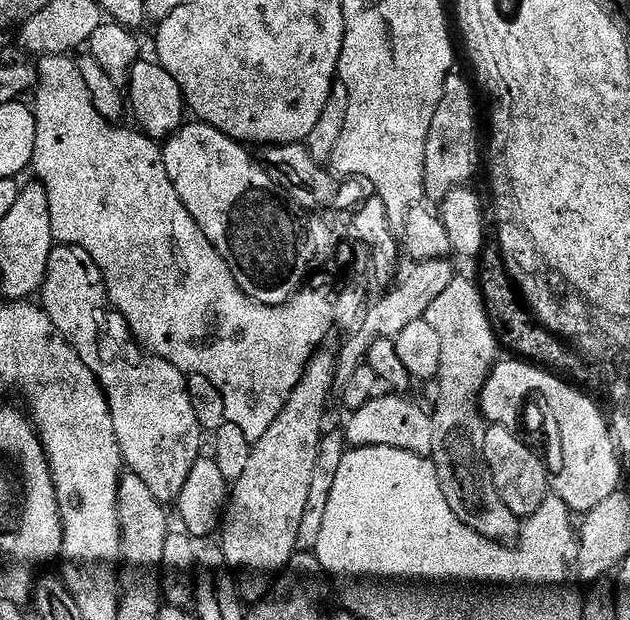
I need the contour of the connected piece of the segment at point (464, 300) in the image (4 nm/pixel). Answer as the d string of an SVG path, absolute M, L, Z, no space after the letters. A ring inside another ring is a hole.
M457 276L429 304L426 320L432 326L433 332L437 332L441 340L441 364L437 375L439 382L439 399L435 402L435 410L430 411L431 423L433 424L433 452L429 455L431 463L437 468L437 476L441 480L441 488L445 492L445 500L449 500L449 508L457 512L457 516L473 532L485 536L494 542L511 544L519 537L521 519L511 511L509 504L501 500L501 492L493 484L493 476L487 467L485 460L485 432L488 428L488 421L479 409L479 394L483 391L483 384L495 367L497 355L501 347L495 341L495 333L489 324L489 316L485 312L483 297L479 294L478 285L463 276Z

